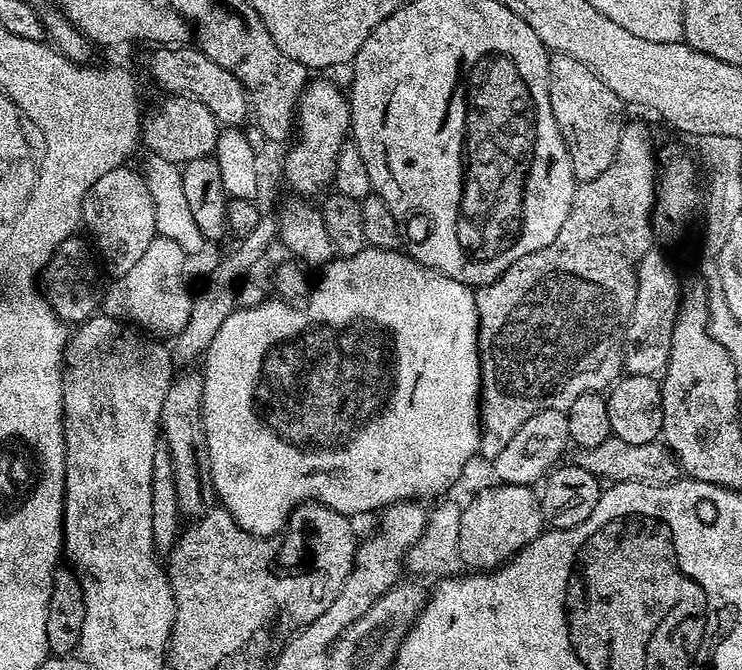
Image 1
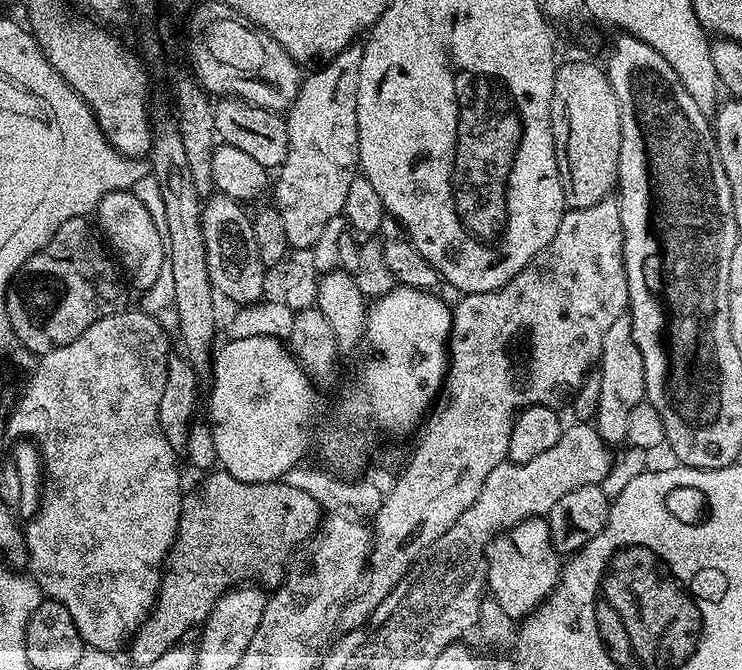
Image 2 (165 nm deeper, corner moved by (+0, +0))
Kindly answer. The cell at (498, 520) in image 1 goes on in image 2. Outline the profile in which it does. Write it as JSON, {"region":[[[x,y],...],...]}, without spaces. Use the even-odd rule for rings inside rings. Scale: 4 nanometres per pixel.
{"region":[[[530,516],[506,532],[501,532],[488,543],[486,553],[490,596],[514,622],[529,616],[556,589],[560,581],[561,557],[552,545],[547,519]]]}

